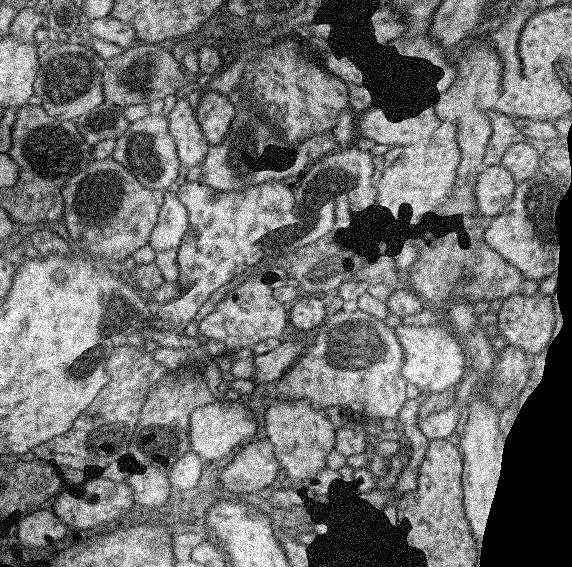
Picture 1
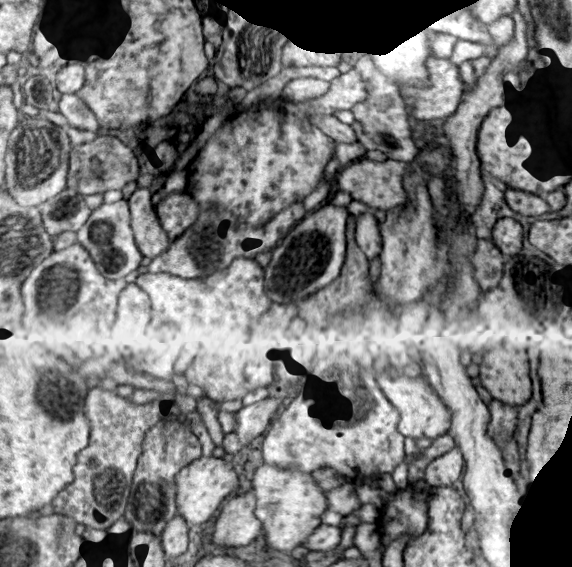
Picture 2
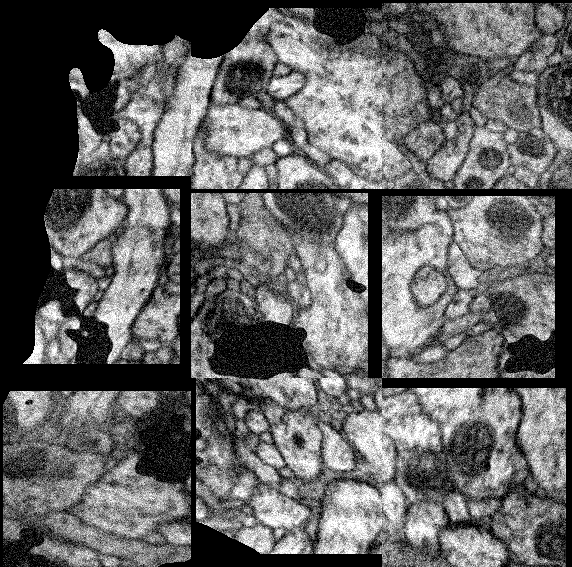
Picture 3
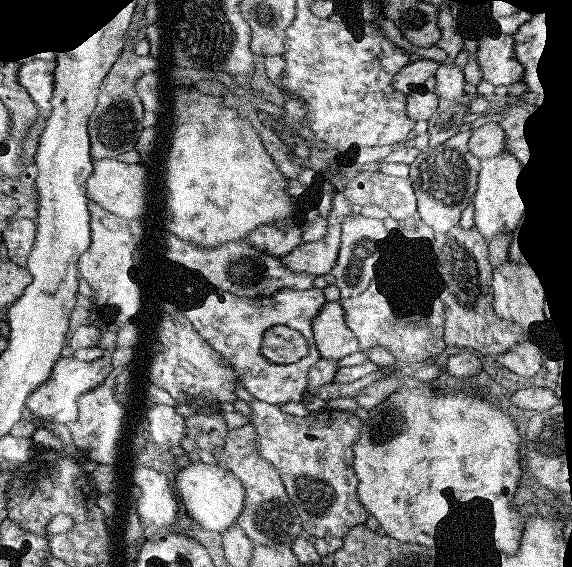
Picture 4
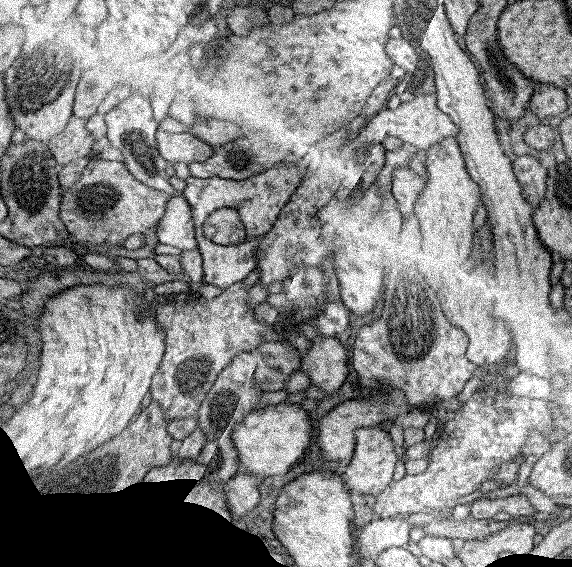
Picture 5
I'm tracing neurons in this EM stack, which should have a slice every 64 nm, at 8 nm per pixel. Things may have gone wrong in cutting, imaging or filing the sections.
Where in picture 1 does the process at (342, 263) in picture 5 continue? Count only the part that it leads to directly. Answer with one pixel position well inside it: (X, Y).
(307, 313)

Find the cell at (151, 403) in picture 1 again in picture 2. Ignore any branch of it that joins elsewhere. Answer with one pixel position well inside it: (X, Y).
(151, 503)

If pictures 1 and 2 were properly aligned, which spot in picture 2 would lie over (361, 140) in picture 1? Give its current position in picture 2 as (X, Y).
(336, 196)

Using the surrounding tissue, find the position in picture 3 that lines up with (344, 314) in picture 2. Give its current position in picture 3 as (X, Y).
(256, 246)

